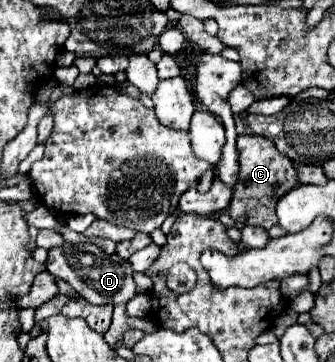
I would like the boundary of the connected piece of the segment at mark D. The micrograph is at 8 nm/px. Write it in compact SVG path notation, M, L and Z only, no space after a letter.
M66 242L62 248L52 248L48 252L46 268L50 274L64 278L90 304L118 306L118 304L128 304L132 298L138 296L138 286L132 278L130 262L118 258L116 254L102 254L102 256L94 258L94 262L90 266L86 266L82 262L82 246L78 246L78 244L72 246Z

